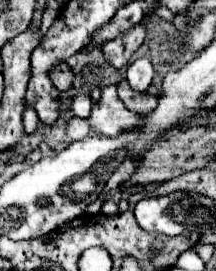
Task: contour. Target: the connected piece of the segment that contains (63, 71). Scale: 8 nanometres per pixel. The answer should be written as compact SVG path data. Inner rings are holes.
M62 61L62 63L56 63L56 65L54 65L54 69L50 71L50 79L52 79L52 83L54 83L60 91L66 91L66 89L70 89L74 75L72 75L70 67Z

